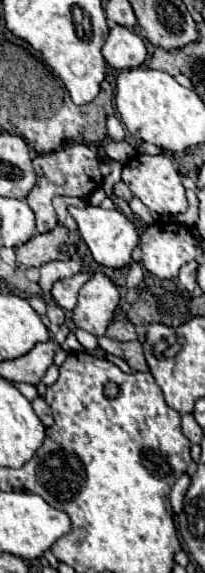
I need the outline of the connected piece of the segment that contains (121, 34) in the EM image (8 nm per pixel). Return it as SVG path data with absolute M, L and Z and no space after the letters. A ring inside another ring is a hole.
M113 25L109 31L109 37L101 49L105 63L113 69L135 69L139 67L145 57L147 57L147 49L141 37L137 37L133 33L133 29L121 27L121 25Z

